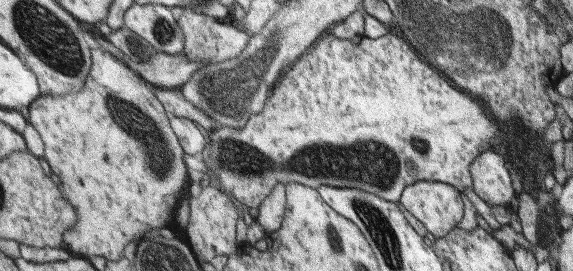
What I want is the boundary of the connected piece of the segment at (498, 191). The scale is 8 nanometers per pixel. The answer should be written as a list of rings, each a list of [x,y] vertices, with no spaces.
[[[486,150],[470,164],[471,188],[488,205],[501,205],[506,207],[510,199],[517,196],[510,184],[508,170],[504,166],[505,162],[502,156],[492,152],[492,150]]]

